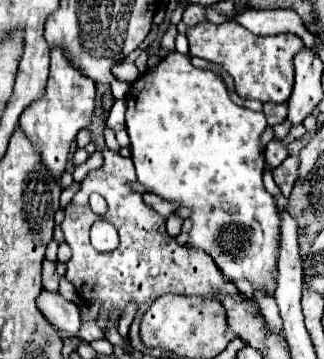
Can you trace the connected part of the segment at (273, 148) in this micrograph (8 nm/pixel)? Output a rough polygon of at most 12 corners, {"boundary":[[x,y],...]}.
{"boundary":[[271,139],[265,161],[277,167],[289,157],[289,147],[281,139]]}

